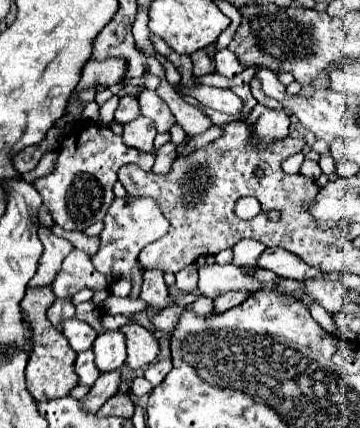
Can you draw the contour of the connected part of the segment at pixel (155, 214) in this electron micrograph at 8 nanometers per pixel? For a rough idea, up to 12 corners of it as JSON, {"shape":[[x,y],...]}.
{"shape":[[148,197],[114,199],[104,217],[98,271],[130,279],[140,297],[140,251],[166,235]]}

